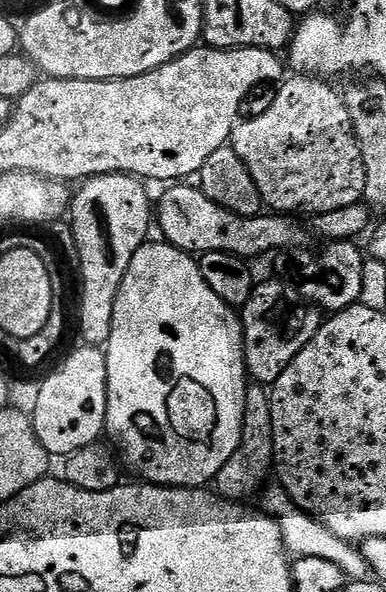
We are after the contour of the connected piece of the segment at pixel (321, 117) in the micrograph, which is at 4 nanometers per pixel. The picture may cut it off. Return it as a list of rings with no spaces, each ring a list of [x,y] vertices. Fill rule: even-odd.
[[[288,77],[279,84],[278,90],[280,90],[280,92],[273,97],[272,104],[270,104],[261,115],[256,115],[253,119],[248,120],[245,118],[233,126],[230,146],[234,149],[234,153],[238,153],[238,157],[242,157],[242,165],[246,165],[250,177],[254,177],[254,185],[258,185],[258,193],[260,194],[261,200],[263,200],[267,206],[269,203],[269,205],[273,207],[269,207],[273,212],[292,213],[288,211],[305,211],[305,216],[311,217],[361,202],[364,197],[364,190],[366,189],[366,169],[362,169],[362,153],[358,149],[358,141],[354,137],[350,113],[348,112],[348,106],[344,104],[343,94],[341,94],[339,90],[336,92],[335,89],[331,87],[333,85],[331,82],[319,77],[292,78],[296,79]]]

